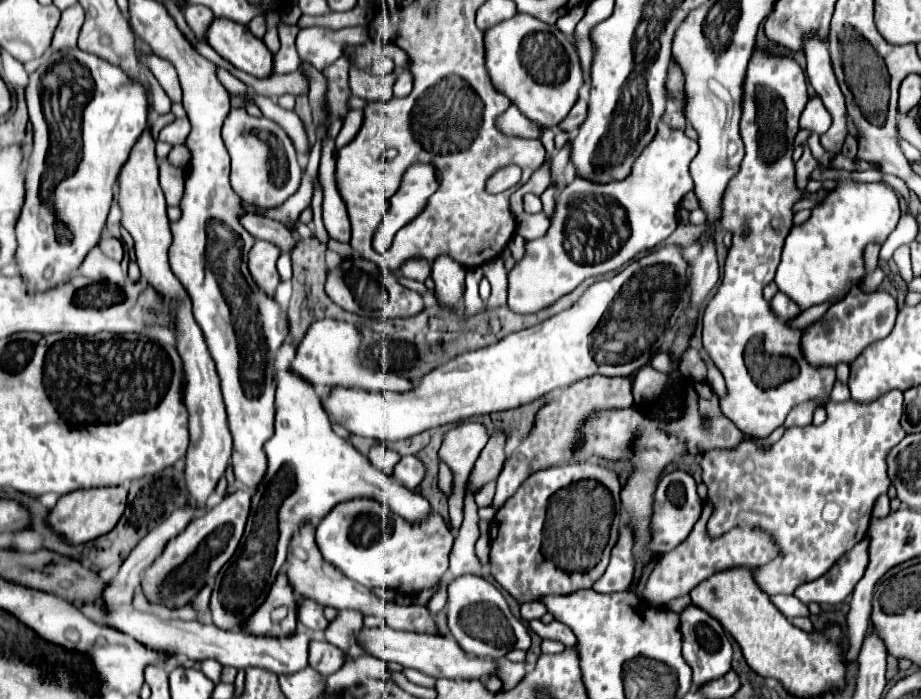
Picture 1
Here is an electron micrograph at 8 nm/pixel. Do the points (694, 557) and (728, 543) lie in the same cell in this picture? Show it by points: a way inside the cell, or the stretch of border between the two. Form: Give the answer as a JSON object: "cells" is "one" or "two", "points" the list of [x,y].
{"cells":"one","points":[[708,562]]}

